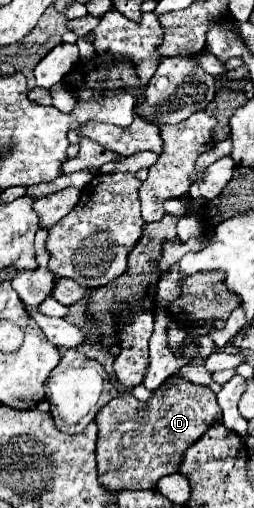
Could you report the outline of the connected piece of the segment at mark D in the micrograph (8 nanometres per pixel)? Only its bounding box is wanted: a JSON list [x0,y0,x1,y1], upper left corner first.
[96,375,220,491]

